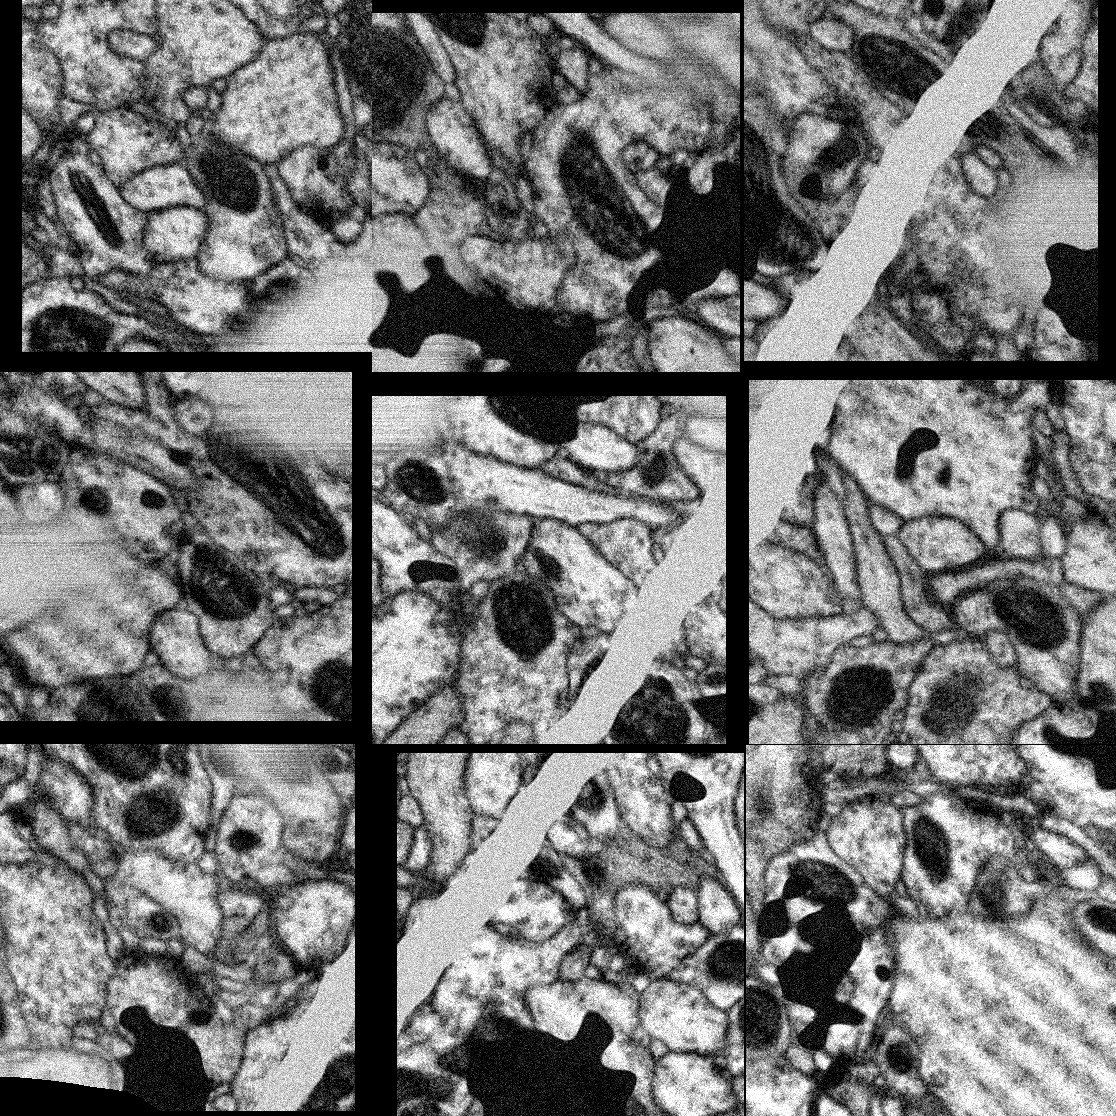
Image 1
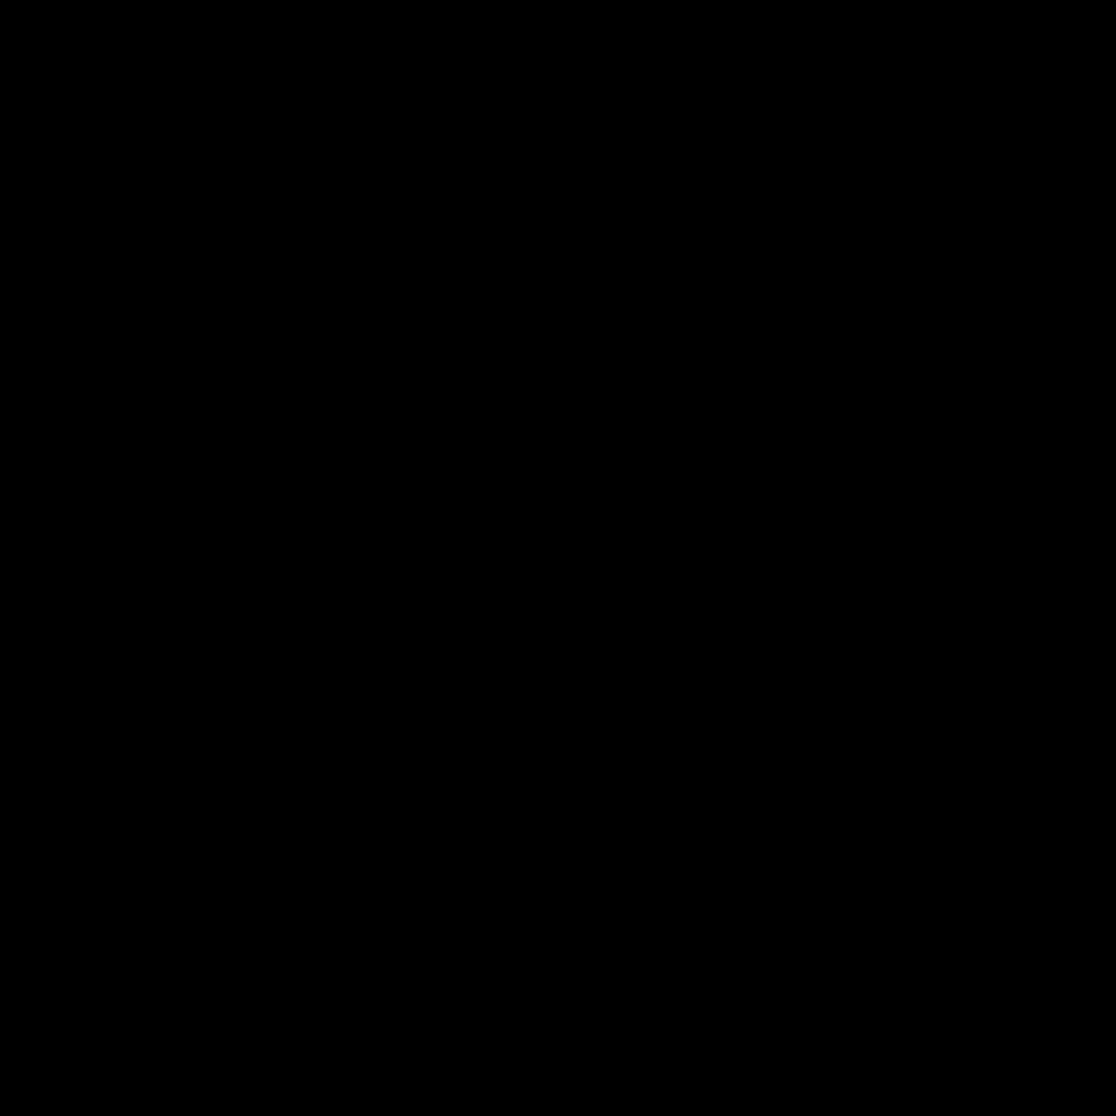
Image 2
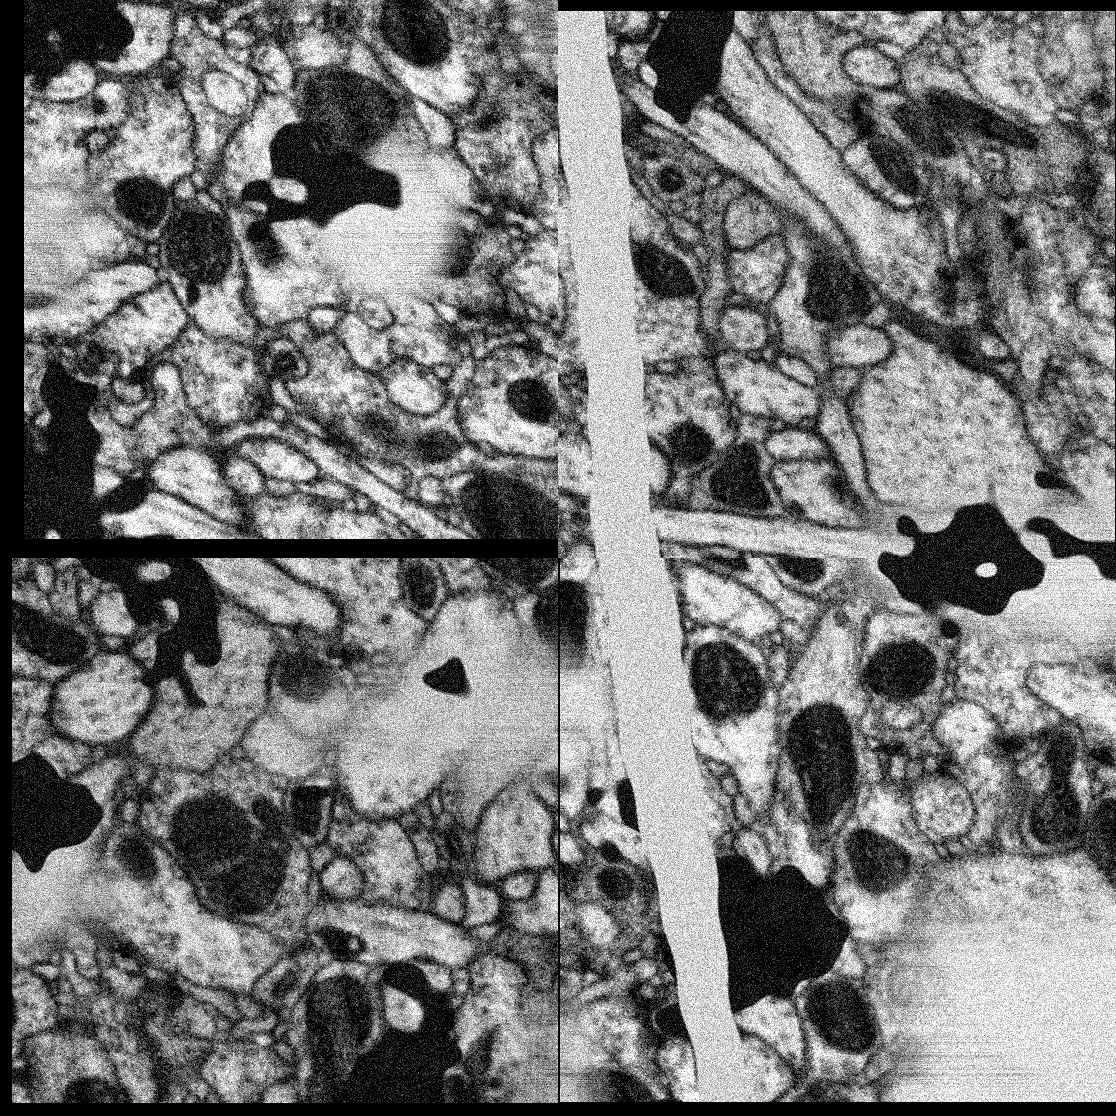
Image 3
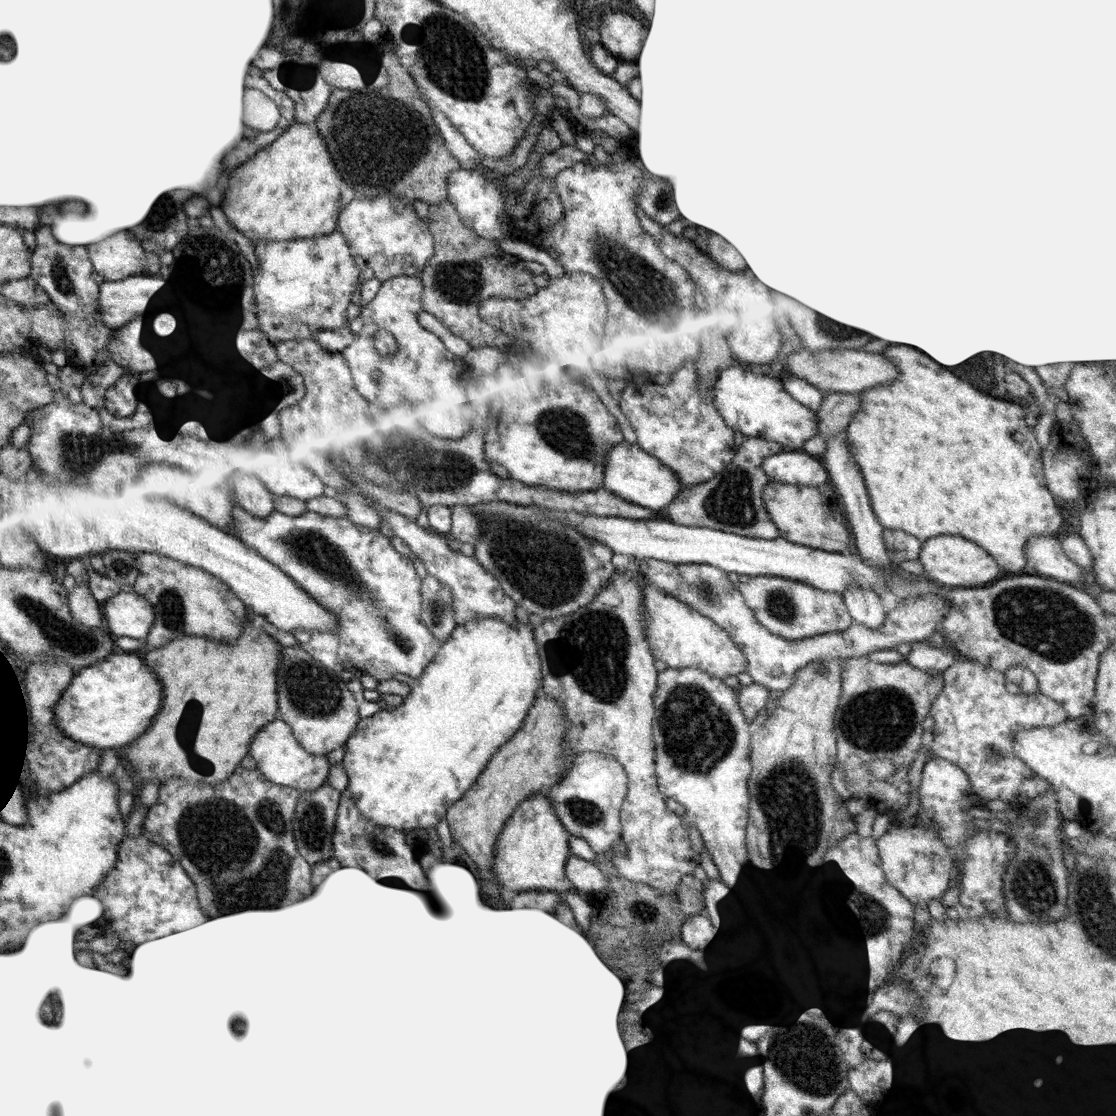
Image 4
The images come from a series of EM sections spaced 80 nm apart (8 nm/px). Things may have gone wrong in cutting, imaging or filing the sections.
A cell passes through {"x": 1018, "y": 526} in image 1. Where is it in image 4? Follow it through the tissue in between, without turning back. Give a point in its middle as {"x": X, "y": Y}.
{"x": 1045, "y": 555}

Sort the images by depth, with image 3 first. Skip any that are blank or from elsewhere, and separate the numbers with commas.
3, 4, 1

